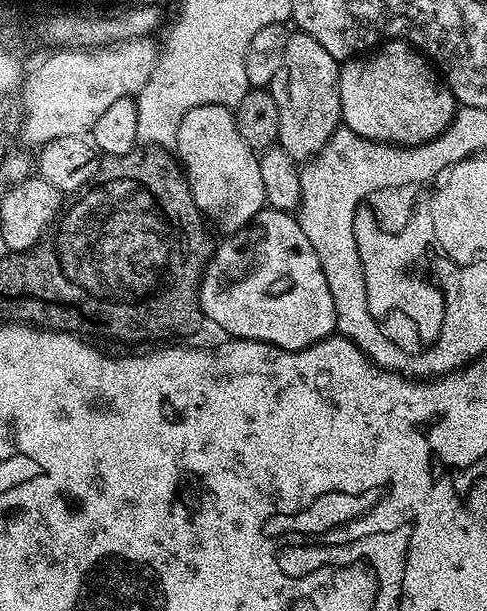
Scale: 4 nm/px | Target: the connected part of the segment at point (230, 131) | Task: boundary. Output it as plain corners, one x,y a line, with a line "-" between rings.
220,104
200,106
199,108
191,108
191,112
182,114
175,154
189,180
195,204
214,227
216,227
215,225
222,226
225,232
240,230
260,210
266,209
263,179
259,173
258,151
252,150
247,144
247,140
243,140
243,136
239,136
237,119
230,107
228,110
227,107
220,106

